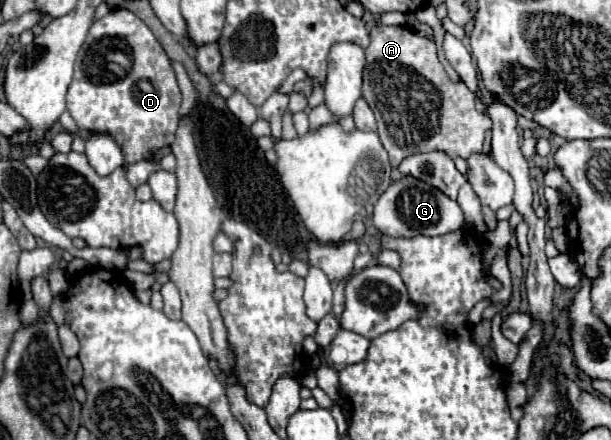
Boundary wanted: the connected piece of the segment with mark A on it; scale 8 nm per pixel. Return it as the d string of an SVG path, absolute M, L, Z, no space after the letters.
M383 24L371 28L369 36L371 44L367 48L367 64L363 70L363 98L367 100L369 108L373 108L377 120L377 134L389 154L391 166L397 168L405 156L429 150L445 150L451 158L467 158L469 154L479 152L485 132L491 128L491 120L487 114L475 108L477 94L473 94L463 82L453 82L449 80L449 76L445 76L445 68L437 58L433 38L417 36L405 26Z

